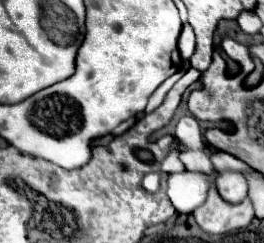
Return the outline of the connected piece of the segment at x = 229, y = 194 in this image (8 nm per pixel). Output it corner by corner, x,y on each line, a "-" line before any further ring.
220,171
216,177
216,189
224,201
238,203
246,197
248,183
240,171

